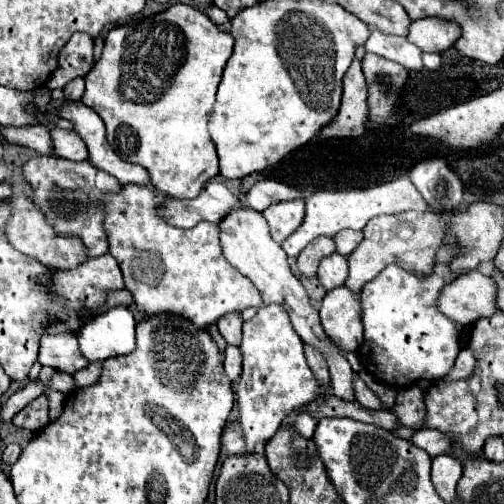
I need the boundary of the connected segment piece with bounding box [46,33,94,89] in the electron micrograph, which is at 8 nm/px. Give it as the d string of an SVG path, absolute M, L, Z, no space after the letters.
M76 33L66 43L66 47L60 51L58 57L58 69L48 79L48 89L62 89L68 81L72 81L78 75L86 75L92 67L92 51L94 41L90 35Z

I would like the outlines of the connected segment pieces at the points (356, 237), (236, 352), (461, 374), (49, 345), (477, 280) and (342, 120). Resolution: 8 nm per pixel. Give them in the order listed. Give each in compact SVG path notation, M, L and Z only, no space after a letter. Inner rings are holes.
M344 229L334 237L336 243L336 251L340 255L350 255L360 243L362 243L362 231L352 231L352 229Z
M226 347L226 359L224 359L224 371L230 381L236 381L242 371L242 353L238 347Z
M470 347L462 349L460 355L458 355L458 359L456 359L456 363L454 363L454 367L452 367L452 371L450 371L450 375L446 377L446 381L452 381L452 379L468 379L468 375L472 375L472 371L476 367L474 363L476 363L476 357L474 357L472 349Z
M44 335L40 339L38 361L56 371L74 375L84 369L90 361L84 359L76 335Z
M468 271L442 289L438 307L444 315L466 327L476 323L476 319L490 317L498 311L496 295L498 287L492 277L478 271Z
M354 59L350 69L344 75L344 95L338 115L332 123L328 123L320 137L332 139L332 137L358 137L364 133L364 121L368 117L368 105L366 105L366 81L362 75L360 59Z

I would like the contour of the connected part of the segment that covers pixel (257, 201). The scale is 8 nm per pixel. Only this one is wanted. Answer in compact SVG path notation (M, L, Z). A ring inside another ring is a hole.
M262 179L258 183L252 185L252 189L244 195L244 205L254 209L254 211L264 211L268 205L276 203L276 201L284 201L284 199L296 199L296 197L304 197L302 191L296 191L280 181L272 181L272 179Z

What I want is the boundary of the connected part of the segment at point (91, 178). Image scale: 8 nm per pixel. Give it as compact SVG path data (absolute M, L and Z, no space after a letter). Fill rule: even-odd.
M38 155L24 163L22 173L34 191L34 207L40 209L46 221L58 235L76 235L86 247L86 255L100 257L108 253L108 237L104 229L106 205L104 199L122 189L120 181L100 169L90 161L68 161L56 155Z

